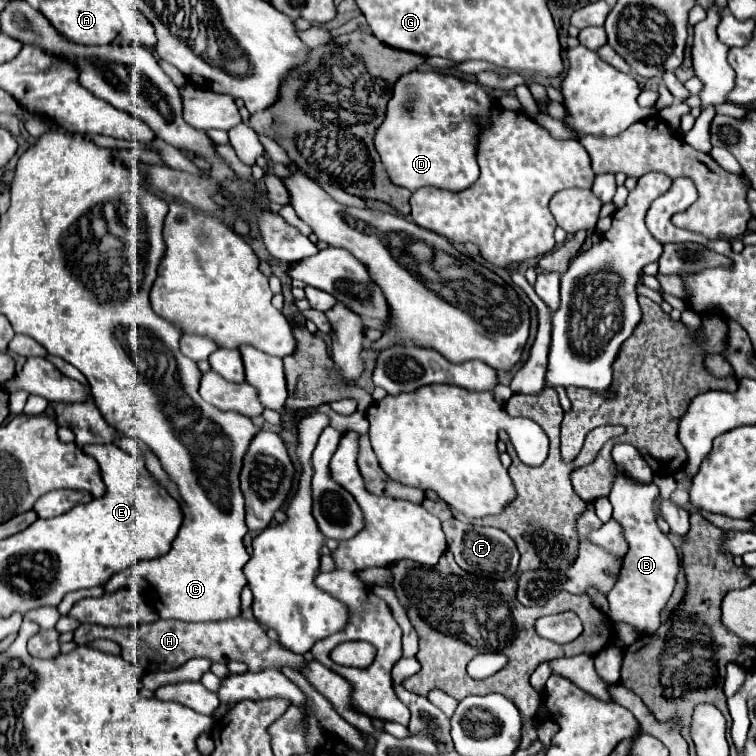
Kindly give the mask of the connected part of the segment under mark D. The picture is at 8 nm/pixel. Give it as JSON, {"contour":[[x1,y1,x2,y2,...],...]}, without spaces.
{"contour":[[414,71,400,77,394,85,394,95,388,101,386,119,374,135,376,149,382,157,382,163,388,169,392,183,406,187,408,191,416,191,426,185,446,191,468,189,480,175,480,167,476,163,476,133,478,133,476,119,488,115,494,107,496,107,494,99,478,83,468,83,452,75,440,75,434,71,428,73]]}

